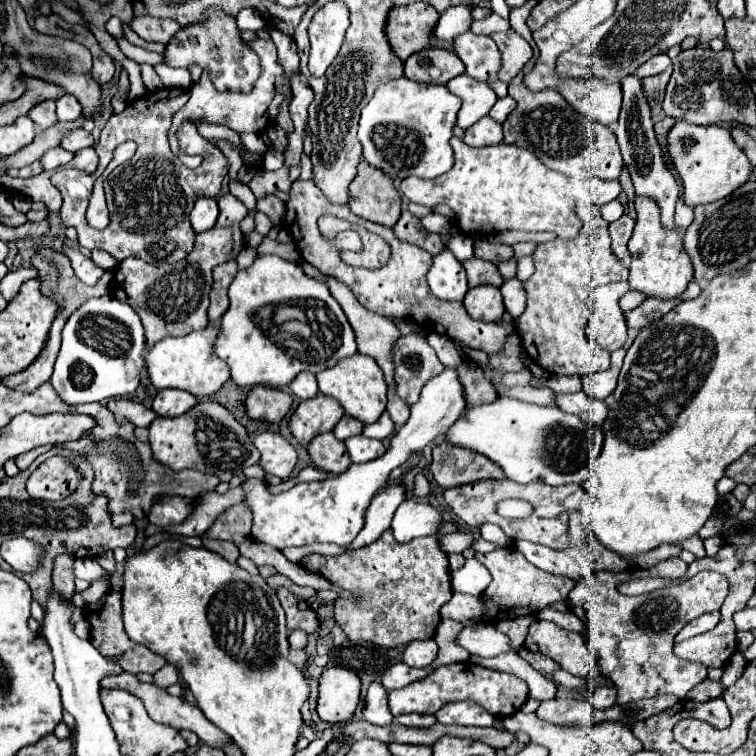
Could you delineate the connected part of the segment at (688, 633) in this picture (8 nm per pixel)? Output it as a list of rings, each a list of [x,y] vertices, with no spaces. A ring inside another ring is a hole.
[[[720,611],[704,613],[704,615],[700,615],[698,619],[690,621],[690,623],[688,623],[688,625],[686,625],[678,635],[676,635],[674,643],[680,643],[680,641],[684,641],[684,639],[688,639],[688,637],[694,637],[694,635],[706,633],[706,631],[714,629],[714,627],[718,625],[718,621],[720,621]]]

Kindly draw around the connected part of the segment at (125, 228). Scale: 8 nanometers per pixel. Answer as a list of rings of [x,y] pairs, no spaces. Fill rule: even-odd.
[[[186,89],[146,91],[140,99],[128,103],[122,113],[116,113],[108,119],[96,145],[98,167],[94,173],[88,175],[78,169],[56,171],[52,183],[56,183],[64,197],[64,205],[60,209],[62,225],[76,227],[80,245],[94,245],[94,249],[108,251],[116,261],[124,261],[126,257],[140,257],[150,265],[176,263],[192,251],[196,235],[188,223],[192,203],[198,197],[216,197],[220,193],[230,163],[214,143],[210,157],[206,157],[198,169],[184,167],[180,159],[170,151],[168,129],[172,115],[182,109],[189,98],[190,93]],[[124,141],[136,143],[136,157],[116,167],[106,177],[110,223],[106,229],[92,229],[86,223],[86,207],[88,195],[92,195],[92,183],[110,163],[112,151]]]

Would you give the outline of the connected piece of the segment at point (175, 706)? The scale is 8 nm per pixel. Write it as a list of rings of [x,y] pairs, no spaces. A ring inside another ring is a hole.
[[[120,673],[120,675],[108,677],[108,679],[104,679],[102,687],[106,687],[106,689],[124,689],[124,691],[130,691],[132,695],[136,695],[138,699],[144,701],[146,711],[148,711],[148,715],[150,715],[154,721],[164,723],[164,725],[172,725],[172,727],[176,727],[176,729],[190,729],[190,731],[194,731],[194,733],[200,737],[200,741],[204,741],[204,743],[210,745],[210,747],[224,747],[224,743],[228,741],[228,737],[226,737],[216,725],[212,725],[198,707],[186,703],[182,697],[172,697],[172,695],[168,695],[162,687],[158,687],[158,685],[154,685],[154,683],[142,683],[142,681],[140,681],[136,675],[132,675],[132,673]]]

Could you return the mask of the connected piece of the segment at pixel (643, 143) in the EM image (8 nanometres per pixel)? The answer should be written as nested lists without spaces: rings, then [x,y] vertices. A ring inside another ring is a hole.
[[[628,75],[620,81],[620,85],[622,85],[624,101],[622,101],[622,111],[620,111],[620,119],[616,123],[614,135],[618,139],[618,145],[620,145],[620,151],[624,157],[624,165],[630,171],[636,193],[638,195],[650,195],[652,199],[656,199],[656,203],[660,205],[660,211],[662,211],[664,225],[676,227],[674,225],[674,205],[678,201],[680,187],[678,187],[676,177],[668,171],[666,161],[662,157],[662,149],[660,149],[656,133],[654,133],[650,105],[648,105],[648,99],[644,95],[644,89],[642,89],[642,79],[638,75]]]

